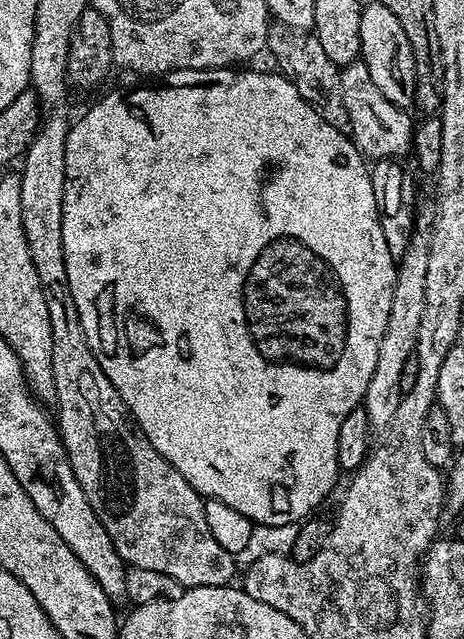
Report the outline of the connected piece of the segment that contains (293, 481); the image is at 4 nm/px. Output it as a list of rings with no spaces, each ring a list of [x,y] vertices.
[[[225,67],[223,69],[175,69],[173,73],[163,74],[161,85],[153,89],[132,89],[129,93],[108,93],[101,101],[96,101],[77,121],[71,122],[66,139],[66,187],[62,199],[62,247],[66,255],[66,279],[70,279],[70,295],[74,295],[74,307],[78,307],[78,319],[82,323],[82,331],[86,335],[86,343],[90,343],[90,351],[98,359],[102,371],[106,371],[106,379],[114,383],[114,391],[126,403],[130,415],[138,423],[138,427],[150,439],[154,451],[162,455],[198,491],[201,497],[226,503],[226,507],[234,507],[242,515],[246,515],[256,525],[294,524],[315,514],[316,509],[332,493],[336,485],[336,476],[342,473],[338,463],[338,431],[342,427],[342,419],[350,415],[350,411],[361,408],[366,387],[370,387],[370,375],[374,375],[374,367],[378,364],[378,347],[382,343],[382,335],[386,331],[386,319],[390,319],[390,303],[396,282],[397,262],[390,255],[390,247],[386,247],[386,239],[382,236],[382,227],[378,219],[378,207],[374,199],[372,175],[366,164],[364,154],[359,153],[351,136],[342,130],[336,130],[326,119],[319,116],[316,110],[304,101],[295,89],[294,83],[280,71],[259,73],[252,67]]]

